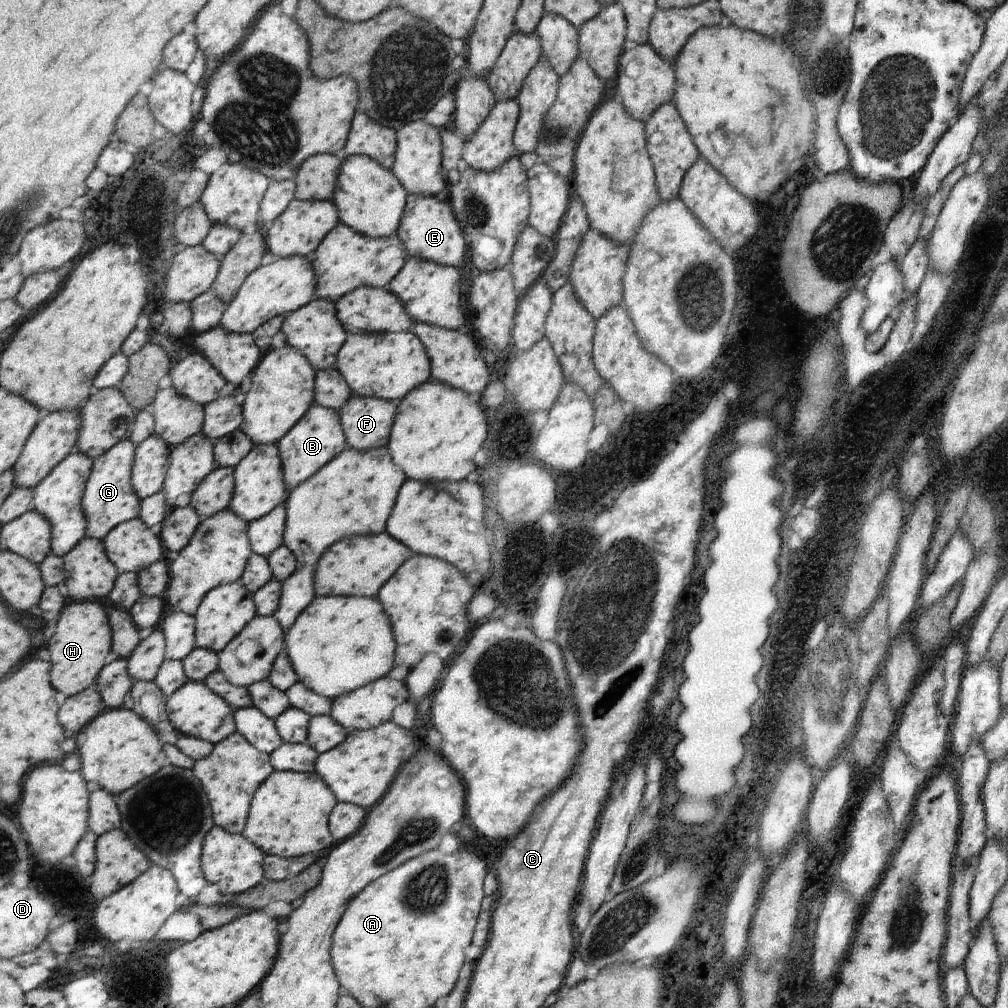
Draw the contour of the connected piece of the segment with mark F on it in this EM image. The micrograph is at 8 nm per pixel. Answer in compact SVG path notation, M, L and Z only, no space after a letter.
M353 394L340 410L349 447L366 451L387 447L398 414L398 402Z

